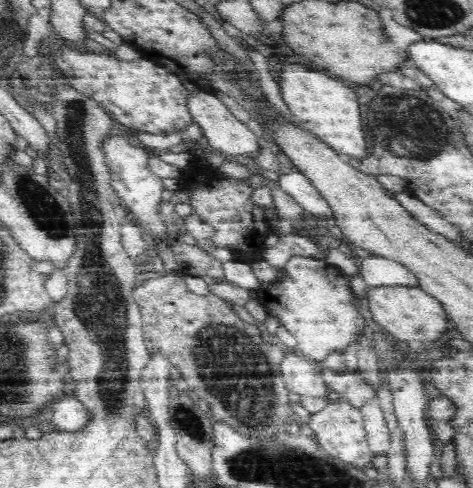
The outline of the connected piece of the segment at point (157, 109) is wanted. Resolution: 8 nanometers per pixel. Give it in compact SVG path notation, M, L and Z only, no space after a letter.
M70 46L54 52L54 62L60 66L62 76L79 92L92 97L107 113L118 118L118 122L141 132L174 132L192 124L188 99L190 89L180 75L174 74L161 63L153 60L138 62L116 60L108 54L94 54L92 51L78 52Z

